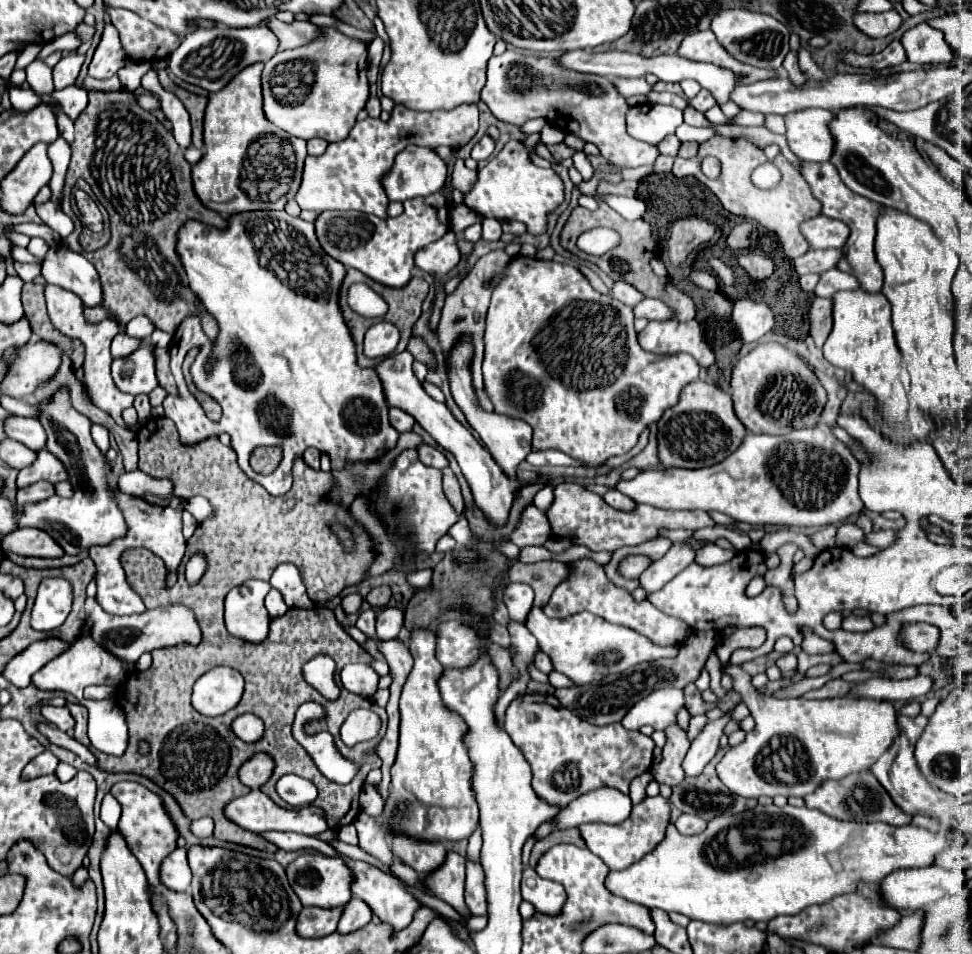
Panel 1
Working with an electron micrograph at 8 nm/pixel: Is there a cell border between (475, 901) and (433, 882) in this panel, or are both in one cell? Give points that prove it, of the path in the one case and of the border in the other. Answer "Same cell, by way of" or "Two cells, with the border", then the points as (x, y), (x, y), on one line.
Two cells, with the border (467, 861), (464, 899), (466, 909), (468, 909), (468, 911), (470, 912), (470, 917)

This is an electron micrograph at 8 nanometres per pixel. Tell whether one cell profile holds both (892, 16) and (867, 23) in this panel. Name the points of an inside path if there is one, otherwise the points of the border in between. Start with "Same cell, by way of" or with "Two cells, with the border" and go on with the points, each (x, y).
Same cell, by way of (886, 30)

